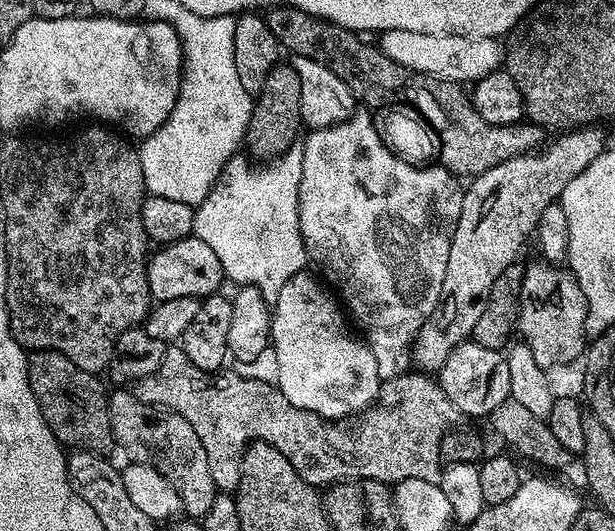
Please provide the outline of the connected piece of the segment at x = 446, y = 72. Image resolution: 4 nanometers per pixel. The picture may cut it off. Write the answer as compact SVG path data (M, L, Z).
M386 30L379 33L378 47L386 58L390 58L393 65L400 70L409 73L421 72L424 76L439 76L442 80L454 80L457 82L475 82L486 74L497 71L502 64L502 48L496 40L486 38L474 38L473 36L443 36L442 34L418 34L414 30Z

